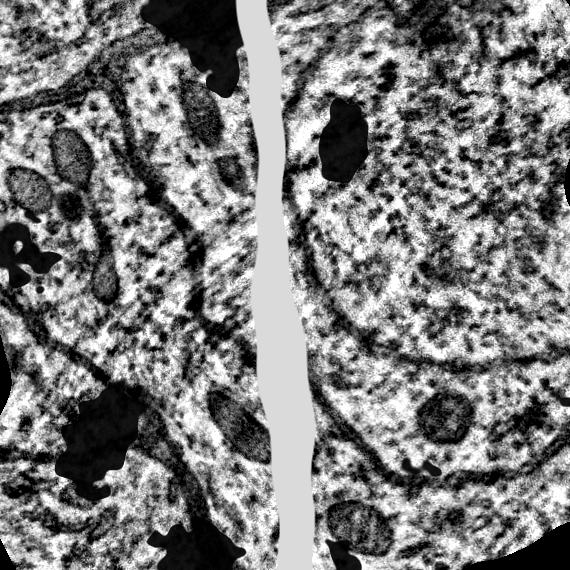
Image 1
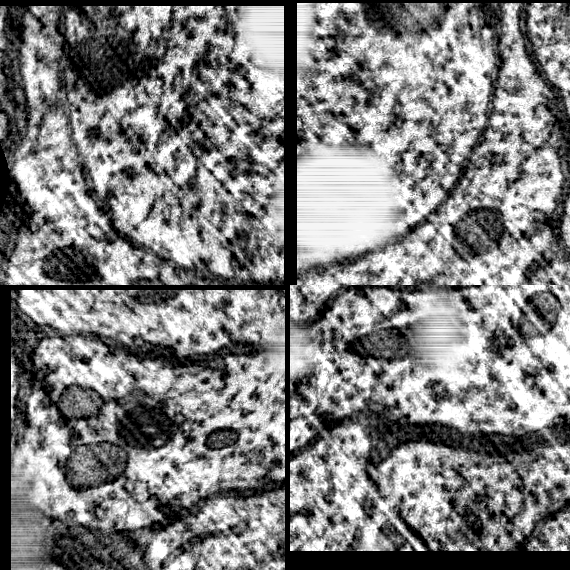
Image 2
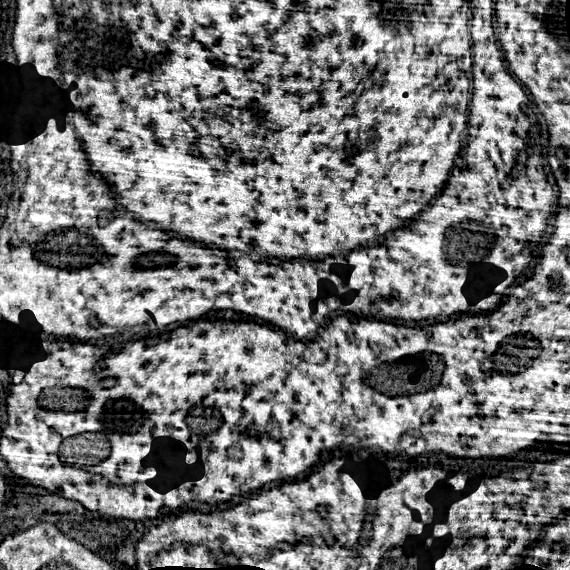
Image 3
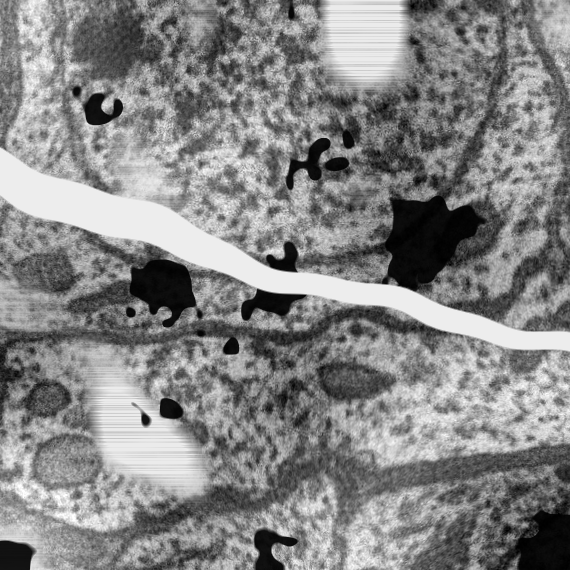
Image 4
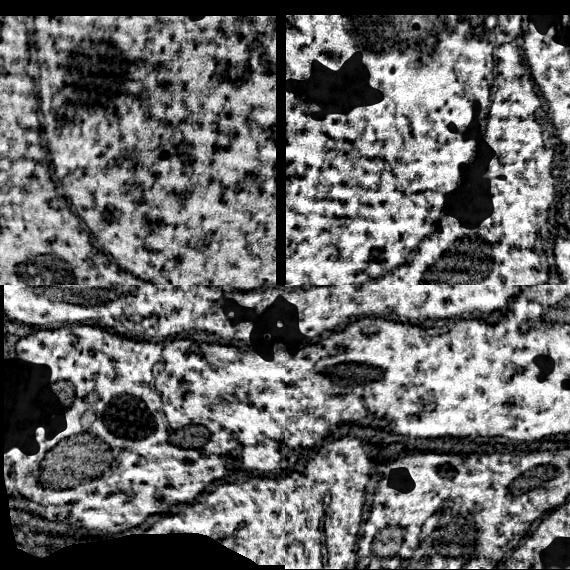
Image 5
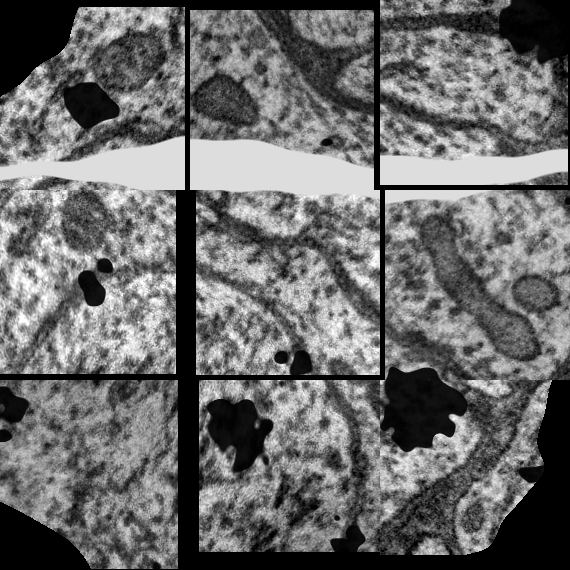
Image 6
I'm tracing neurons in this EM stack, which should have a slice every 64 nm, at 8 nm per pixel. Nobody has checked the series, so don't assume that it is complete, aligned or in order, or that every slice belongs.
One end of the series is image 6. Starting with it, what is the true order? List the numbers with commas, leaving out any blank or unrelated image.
6, 1, 3, 2, 4, 5

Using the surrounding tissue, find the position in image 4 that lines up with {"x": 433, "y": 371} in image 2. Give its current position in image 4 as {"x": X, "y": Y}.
{"x": 411, "y": 413}

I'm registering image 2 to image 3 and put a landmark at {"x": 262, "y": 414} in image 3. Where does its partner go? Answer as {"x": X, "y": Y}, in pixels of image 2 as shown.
{"x": 277, "y": 426}

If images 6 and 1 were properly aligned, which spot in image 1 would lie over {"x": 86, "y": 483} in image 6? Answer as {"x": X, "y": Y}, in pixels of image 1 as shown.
{"x": 532, "y": 219}

